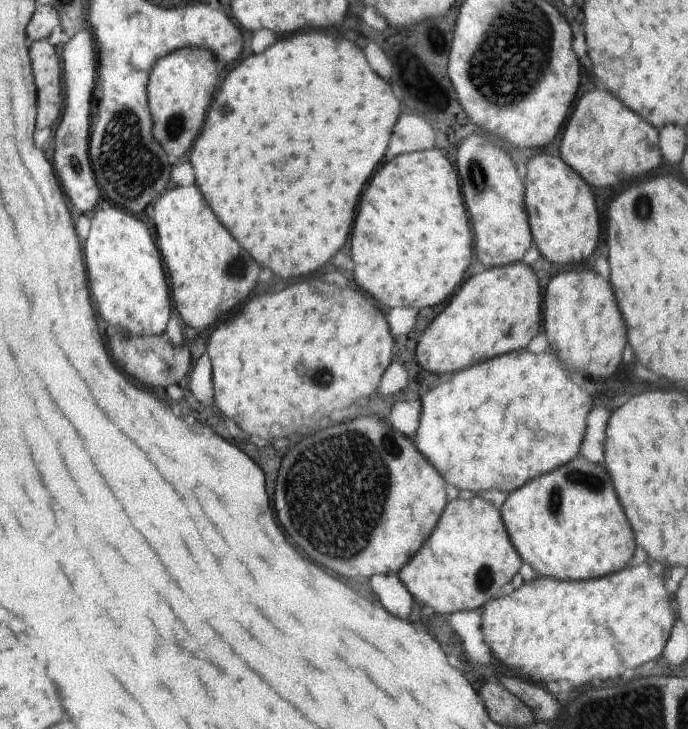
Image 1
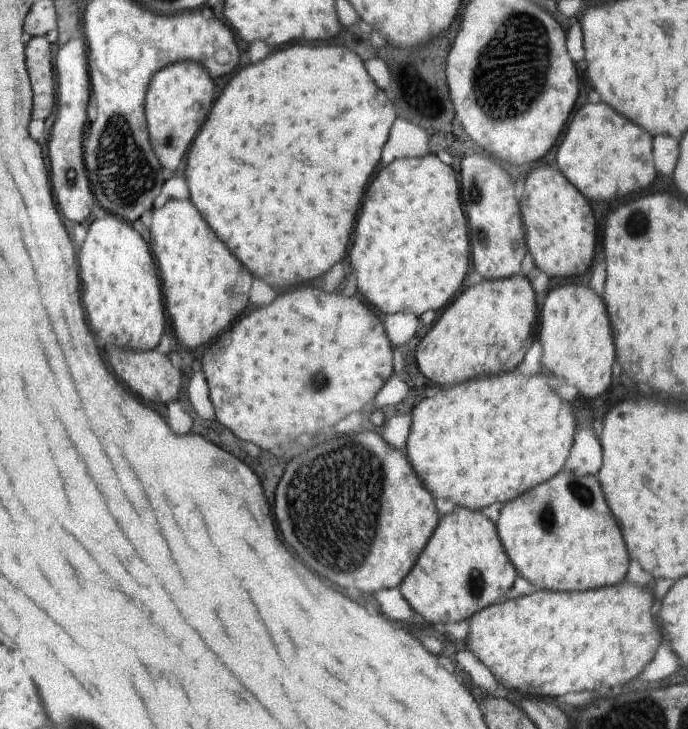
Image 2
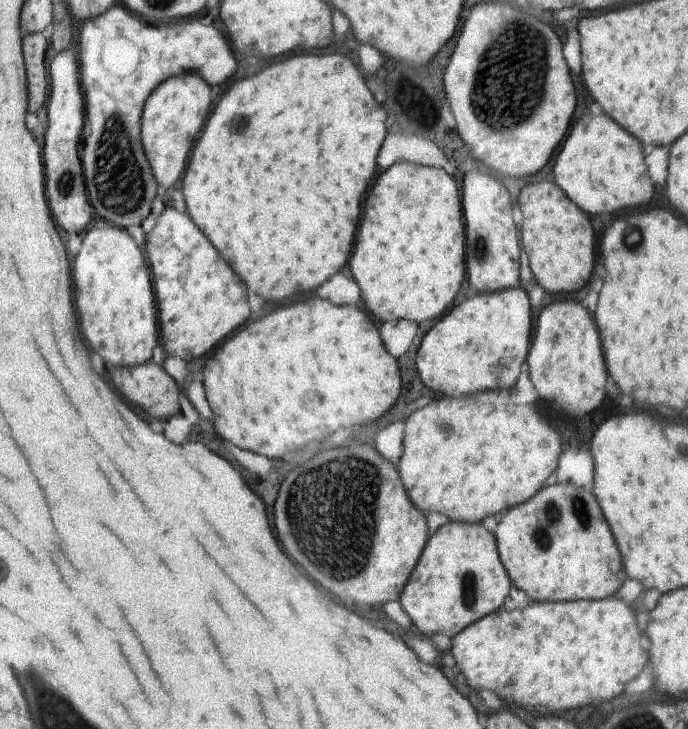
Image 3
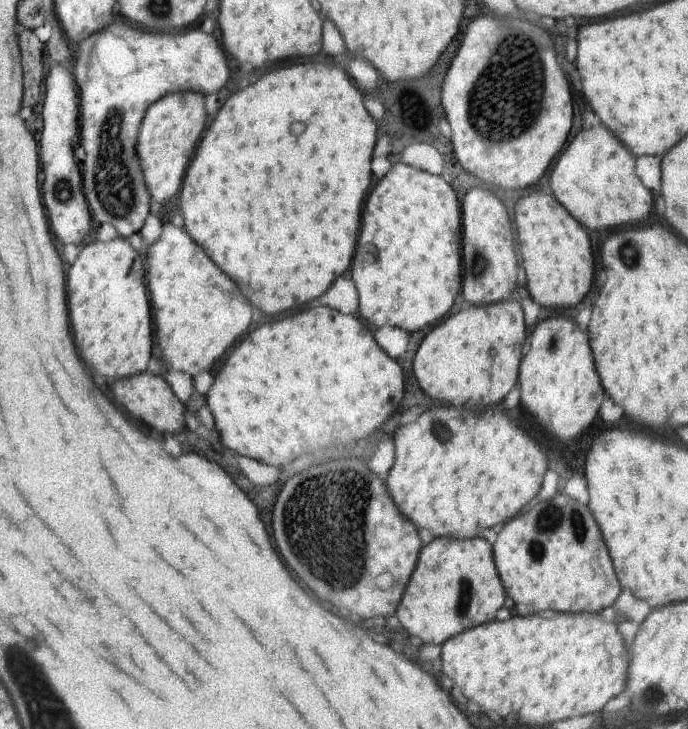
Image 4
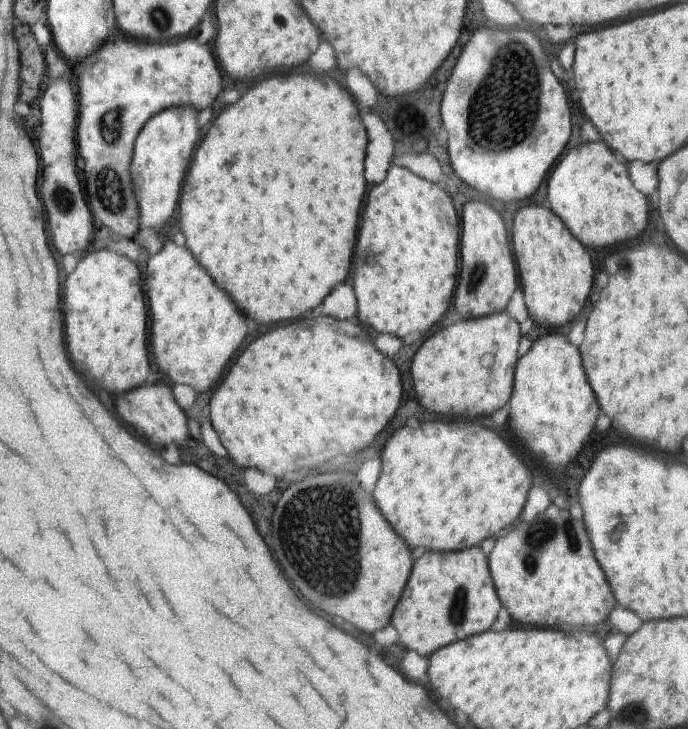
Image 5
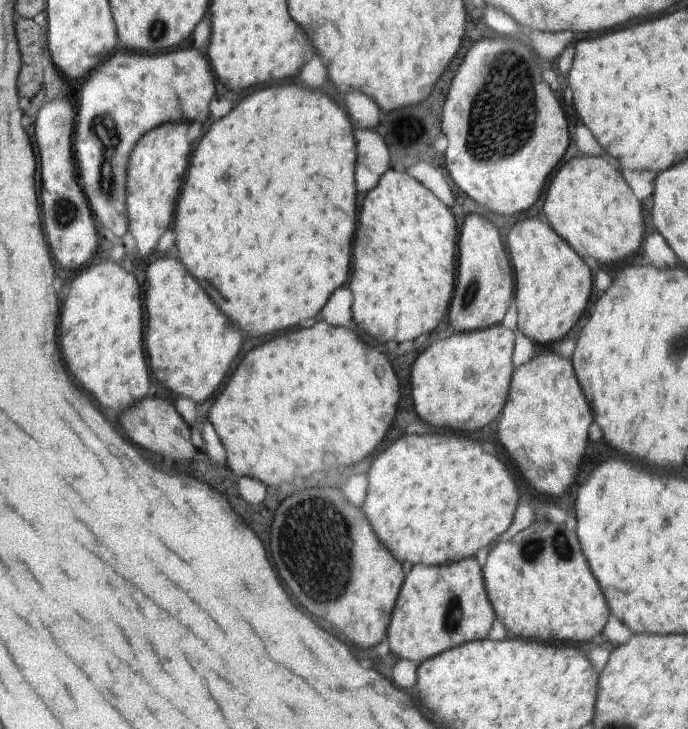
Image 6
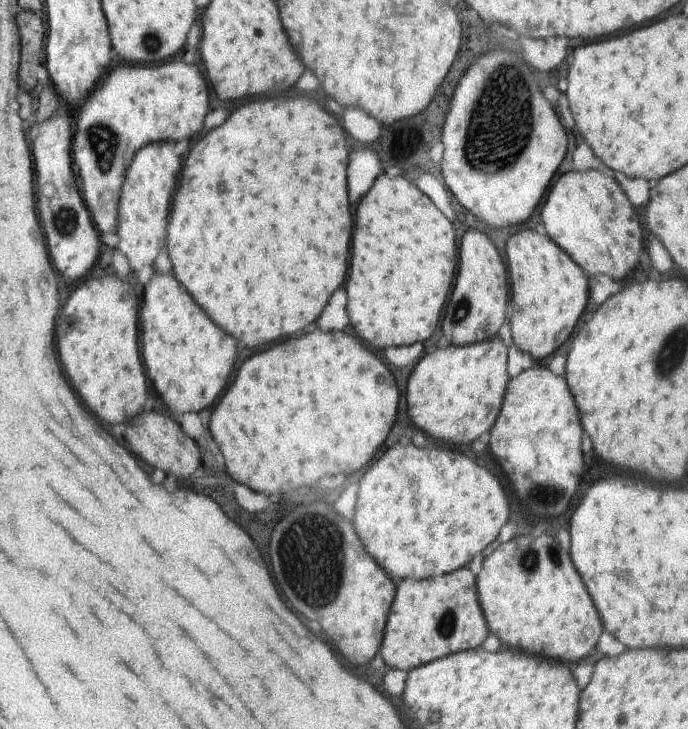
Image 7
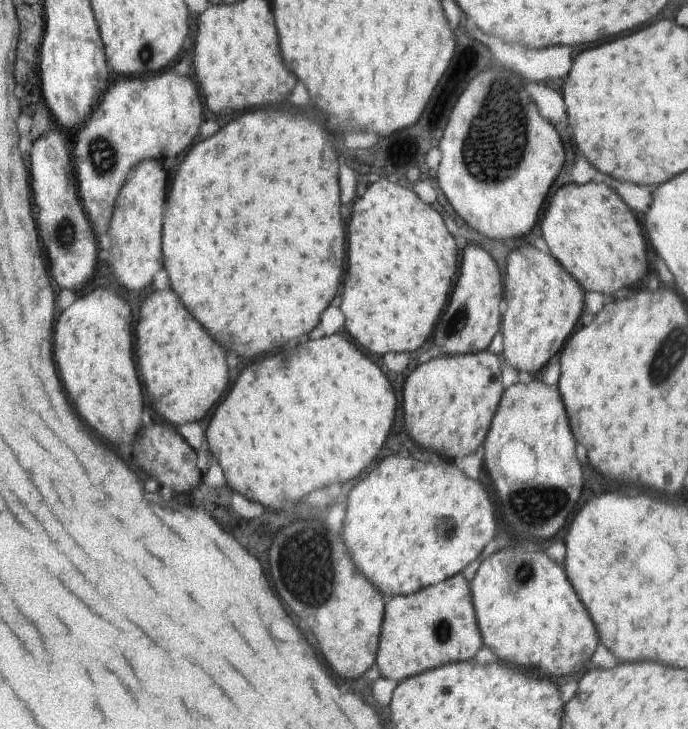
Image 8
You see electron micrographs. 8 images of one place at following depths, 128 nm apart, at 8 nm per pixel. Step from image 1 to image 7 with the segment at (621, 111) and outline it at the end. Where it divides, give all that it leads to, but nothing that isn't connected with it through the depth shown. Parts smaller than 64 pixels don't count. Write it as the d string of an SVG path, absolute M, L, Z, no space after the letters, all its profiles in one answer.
M598 167L588 172L575 170L562 174L552 186L542 208L542 222L547 235L562 248L574 264L590 278L605 274L616 282L631 275L642 262L642 228L636 209L618 186L618 182Z

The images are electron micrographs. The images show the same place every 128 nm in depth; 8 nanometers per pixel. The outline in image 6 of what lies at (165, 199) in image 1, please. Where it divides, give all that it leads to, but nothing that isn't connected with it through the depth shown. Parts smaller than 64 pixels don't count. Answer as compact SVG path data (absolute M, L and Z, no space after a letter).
M165 256L154 260L145 276L148 284L146 348L150 354L150 368L158 382L174 394L192 398L194 404L204 402L226 378L232 360L242 348L242 334L178 258Z

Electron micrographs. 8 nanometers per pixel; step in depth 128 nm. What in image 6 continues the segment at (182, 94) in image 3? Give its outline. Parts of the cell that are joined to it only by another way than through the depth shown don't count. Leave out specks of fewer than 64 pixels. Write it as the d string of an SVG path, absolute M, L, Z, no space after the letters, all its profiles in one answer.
M182 122L162 124L144 134L132 149L126 182L126 210L128 210L127 215L130 216L128 233L134 238L134 250L138 248L138 256L142 258L157 250L160 236L168 230L172 222L174 204L178 200L180 188L185 182L189 168L188 127L189 124Z

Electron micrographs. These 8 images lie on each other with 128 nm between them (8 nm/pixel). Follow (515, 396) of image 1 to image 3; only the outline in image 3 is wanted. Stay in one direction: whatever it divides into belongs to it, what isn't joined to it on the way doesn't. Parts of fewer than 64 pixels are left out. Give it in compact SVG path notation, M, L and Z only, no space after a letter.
M492 390L492 392L476 392L470 396L463 396L452 400L452 398L436 398L431 400L423 408L420 408L405 420L404 438L402 442L402 456L397 464L396 470L400 474L400 480L408 492L408 498L412 504L424 512L426 516L431 512L438 512L446 516L450 522L464 522L464 524L478 524L488 516L499 517L509 508L514 508L518 504L524 504L532 498L542 487L549 483L554 470L558 466L559 456L562 452L562 440L556 428L538 412L538 408L532 403L514 404L510 402L512 390Z

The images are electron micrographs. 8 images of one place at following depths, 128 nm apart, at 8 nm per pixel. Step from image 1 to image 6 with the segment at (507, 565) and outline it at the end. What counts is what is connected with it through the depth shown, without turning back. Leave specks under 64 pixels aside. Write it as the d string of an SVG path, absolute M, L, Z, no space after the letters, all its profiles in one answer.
M475 557L444 566L413 566L404 578L388 625L390 650L399 659L420 664L455 646L484 640L495 619Z

